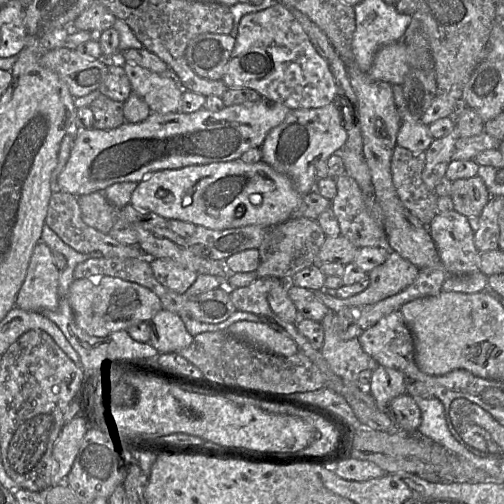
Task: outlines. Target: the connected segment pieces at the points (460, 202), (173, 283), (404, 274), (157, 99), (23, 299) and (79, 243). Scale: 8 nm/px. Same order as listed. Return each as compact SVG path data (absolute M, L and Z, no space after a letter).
M476 175L471 178L453 181L451 197L455 211L466 217L479 217L483 208L489 202L491 195L483 179Z
M167 258L151 259L155 278L168 289L183 294L195 282L198 273Z
M390 250L387 259L368 273L369 286L363 292L342 299L325 290L314 291L318 300L333 312L345 307L375 304L394 296L411 285L420 269Z
M127 62L121 66L129 78L132 92L142 98L152 112L178 112L184 90L171 71L159 74Z
M41 240L34 247L15 307L31 312L56 310L59 276L60 270L53 261L51 249Z
M54 191L49 204L45 225L48 225L67 245L80 253L100 252L108 258L143 258L144 253L139 245L124 245L113 239L109 234L87 225L81 215L78 197L63 191Z

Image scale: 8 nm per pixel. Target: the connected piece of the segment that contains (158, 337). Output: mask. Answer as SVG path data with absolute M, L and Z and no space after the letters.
M162 309L150 320L151 337L149 344L160 354L177 353L191 345L194 336L186 329L181 317Z

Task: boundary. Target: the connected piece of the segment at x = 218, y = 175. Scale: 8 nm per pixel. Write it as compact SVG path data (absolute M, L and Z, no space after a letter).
M235 159L227 162L190 165L179 169L160 170L141 180L131 195L130 204L141 211L156 213L167 220L178 219L213 230L260 225L265 228L285 222L298 215L302 197L292 180L264 161L245 163Z

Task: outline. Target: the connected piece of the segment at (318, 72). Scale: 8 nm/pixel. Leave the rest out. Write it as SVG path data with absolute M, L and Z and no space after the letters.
M276 3L262 11L244 15L239 22L235 39L235 45L222 78L228 88L253 89L263 99L280 103L290 110L321 108L334 102L337 87L327 62L315 50L301 24L285 5Z

